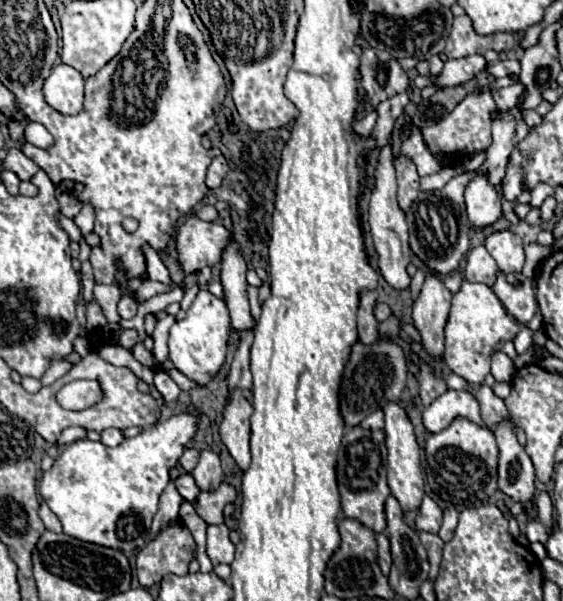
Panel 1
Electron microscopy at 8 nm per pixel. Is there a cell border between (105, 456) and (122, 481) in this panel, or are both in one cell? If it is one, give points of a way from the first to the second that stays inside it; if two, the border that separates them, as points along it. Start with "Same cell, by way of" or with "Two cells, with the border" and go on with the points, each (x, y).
Same cell, by way of (116, 470)

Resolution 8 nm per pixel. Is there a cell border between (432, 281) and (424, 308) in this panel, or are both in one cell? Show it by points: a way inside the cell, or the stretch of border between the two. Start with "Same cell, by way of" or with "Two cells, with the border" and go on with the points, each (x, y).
Same cell, by way of (429, 296)

